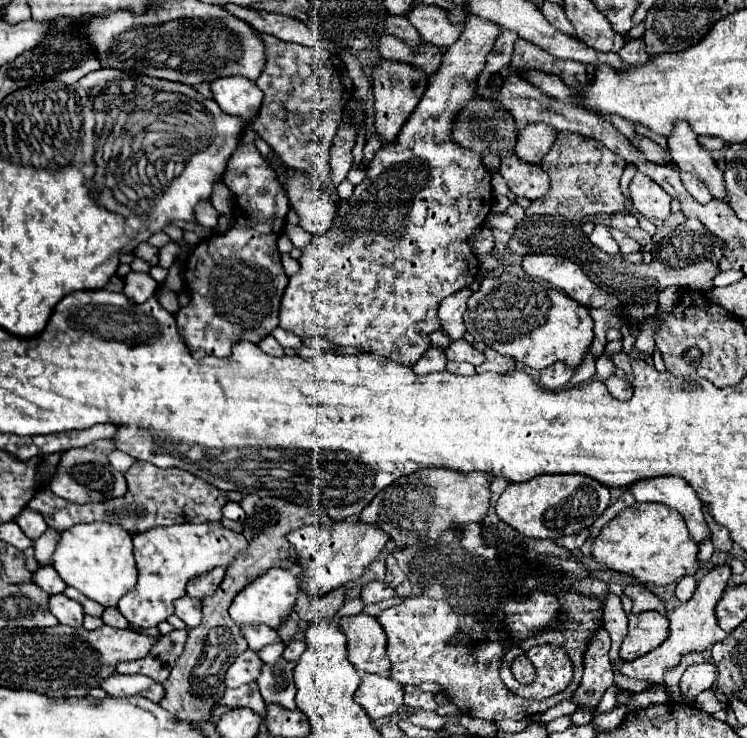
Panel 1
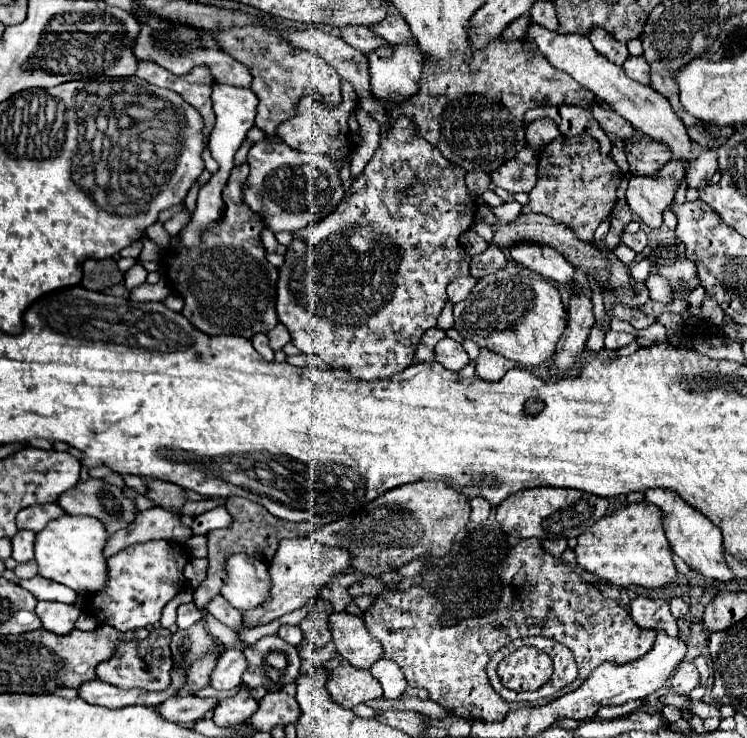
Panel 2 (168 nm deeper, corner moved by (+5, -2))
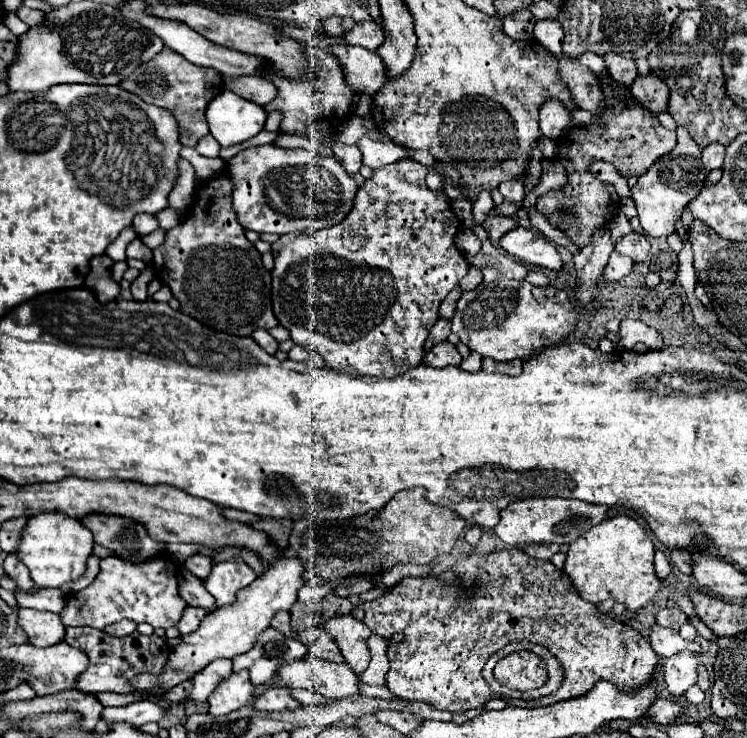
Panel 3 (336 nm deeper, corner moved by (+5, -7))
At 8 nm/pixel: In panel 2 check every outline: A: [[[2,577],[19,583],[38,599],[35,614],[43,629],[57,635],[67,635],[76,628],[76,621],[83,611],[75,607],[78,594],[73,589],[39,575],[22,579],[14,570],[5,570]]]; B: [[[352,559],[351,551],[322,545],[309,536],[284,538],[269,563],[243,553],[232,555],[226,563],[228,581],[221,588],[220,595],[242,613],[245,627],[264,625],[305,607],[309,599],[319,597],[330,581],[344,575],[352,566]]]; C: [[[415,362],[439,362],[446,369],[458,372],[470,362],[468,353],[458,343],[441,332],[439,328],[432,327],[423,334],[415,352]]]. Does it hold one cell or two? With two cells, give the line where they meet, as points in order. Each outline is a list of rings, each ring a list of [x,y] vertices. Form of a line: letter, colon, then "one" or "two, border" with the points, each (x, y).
A: two, border (38, 601), (56, 600), (74, 604)
B: two, border (268, 563), (271, 596), (258, 607), (249, 609), (242, 614)
C: two, border (446, 336), (434, 345), (436, 361)

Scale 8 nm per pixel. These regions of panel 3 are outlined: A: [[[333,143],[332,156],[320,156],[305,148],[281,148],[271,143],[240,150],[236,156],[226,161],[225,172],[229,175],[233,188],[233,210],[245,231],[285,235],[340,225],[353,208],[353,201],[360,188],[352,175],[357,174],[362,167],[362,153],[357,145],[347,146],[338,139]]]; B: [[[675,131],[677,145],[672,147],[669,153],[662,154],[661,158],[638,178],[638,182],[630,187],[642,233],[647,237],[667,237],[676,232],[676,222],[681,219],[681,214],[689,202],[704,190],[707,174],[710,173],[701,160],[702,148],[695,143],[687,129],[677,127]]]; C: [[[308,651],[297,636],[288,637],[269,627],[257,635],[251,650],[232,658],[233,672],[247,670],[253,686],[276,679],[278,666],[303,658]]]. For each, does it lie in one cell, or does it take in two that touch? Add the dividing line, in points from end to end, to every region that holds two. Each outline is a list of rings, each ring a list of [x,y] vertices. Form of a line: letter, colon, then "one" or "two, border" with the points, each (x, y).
A: two, border (333, 155), (340, 161), (345, 170), (352, 174)
B: one
C: one

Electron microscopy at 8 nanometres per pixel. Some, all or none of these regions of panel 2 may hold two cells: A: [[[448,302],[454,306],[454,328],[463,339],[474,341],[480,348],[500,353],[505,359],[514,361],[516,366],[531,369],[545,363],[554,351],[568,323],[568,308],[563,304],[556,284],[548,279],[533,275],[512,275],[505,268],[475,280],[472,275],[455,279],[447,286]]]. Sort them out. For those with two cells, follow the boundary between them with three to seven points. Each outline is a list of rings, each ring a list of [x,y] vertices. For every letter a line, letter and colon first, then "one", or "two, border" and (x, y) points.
A: two, border (476, 280), (468, 294), (454, 306)

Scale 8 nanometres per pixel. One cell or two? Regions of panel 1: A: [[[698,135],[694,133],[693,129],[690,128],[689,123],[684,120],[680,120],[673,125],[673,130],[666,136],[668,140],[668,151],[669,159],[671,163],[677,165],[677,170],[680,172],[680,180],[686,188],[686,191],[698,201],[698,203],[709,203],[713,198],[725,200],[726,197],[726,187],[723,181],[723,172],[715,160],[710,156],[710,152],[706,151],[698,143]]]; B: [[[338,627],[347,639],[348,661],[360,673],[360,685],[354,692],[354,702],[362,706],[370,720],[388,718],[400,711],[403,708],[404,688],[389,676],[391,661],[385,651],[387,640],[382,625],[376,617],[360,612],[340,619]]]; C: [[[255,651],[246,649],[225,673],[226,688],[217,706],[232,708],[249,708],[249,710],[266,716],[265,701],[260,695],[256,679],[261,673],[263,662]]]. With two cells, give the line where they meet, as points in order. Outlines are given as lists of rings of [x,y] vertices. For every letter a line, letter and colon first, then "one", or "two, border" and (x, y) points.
A: two, border (679, 171), (695, 174), (713, 197)
B: two, border (360, 673), (362, 671), (388, 675)
C: two, border (255, 682), (252, 681), (227, 688)

